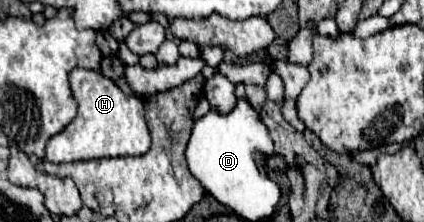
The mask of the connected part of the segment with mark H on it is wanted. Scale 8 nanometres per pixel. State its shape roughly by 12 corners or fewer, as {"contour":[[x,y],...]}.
{"contour":[[86,68],[70,72],[78,116],[48,162],[150,150],[142,98]]}

